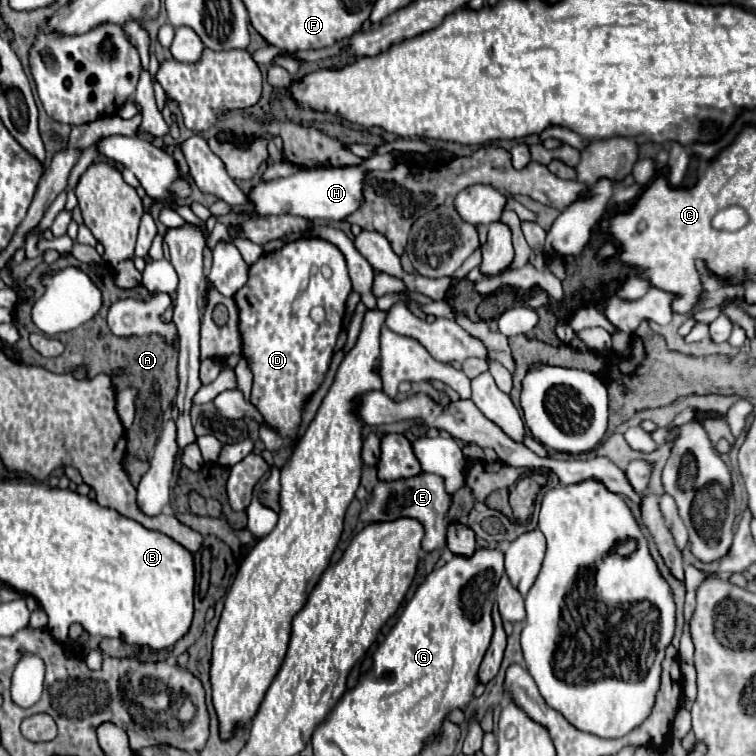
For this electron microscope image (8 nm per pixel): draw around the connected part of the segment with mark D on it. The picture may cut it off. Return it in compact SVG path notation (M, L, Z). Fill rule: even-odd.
M301 238L295 242L287 242L283 248L261 256L249 268L247 284L235 294L235 302L241 310L241 334L243 334L243 354L253 370L253 390L251 400L265 416L271 428L277 428L281 436L295 436L301 412L309 396L321 386L333 356L333 348L337 342L337 334L341 332L341 322L345 314L345 300L351 292L351 280L347 274L347 264L331 242L323 238ZM323 306L327 312L327 324L319 326L311 318L311 308Z

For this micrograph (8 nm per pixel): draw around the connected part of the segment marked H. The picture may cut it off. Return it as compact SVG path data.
M311 168L299 170L293 176L277 178L271 182L259 182L251 192L249 200L257 212L257 216L267 214L293 214L307 220L345 220L357 208L363 206L363 186L365 186L367 170L363 168Z

